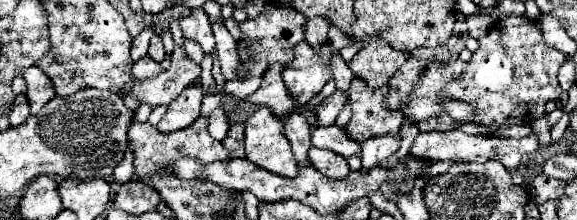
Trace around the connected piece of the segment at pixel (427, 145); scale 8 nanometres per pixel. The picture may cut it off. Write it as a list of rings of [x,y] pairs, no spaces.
[[[458,129],[454,131],[424,131],[418,133],[410,153],[416,157],[424,157],[430,161],[476,161],[476,163],[484,163],[486,159],[500,159],[500,163],[504,163],[504,167],[512,173],[520,159],[538,149],[538,135],[530,133],[528,137],[522,139],[502,139],[502,137],[484,137],[484,135],[466,135]]]

